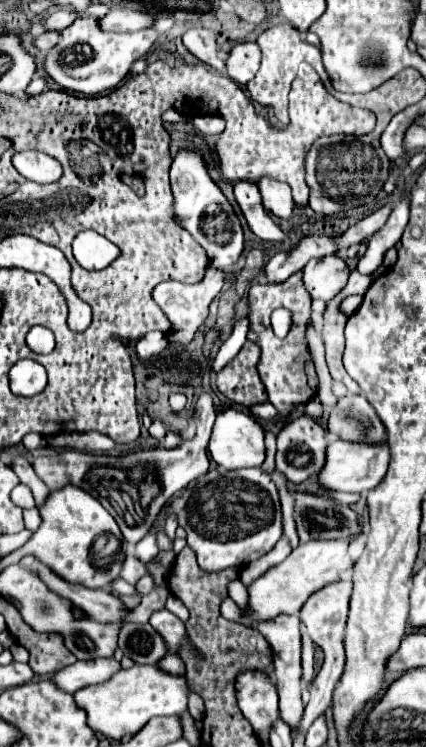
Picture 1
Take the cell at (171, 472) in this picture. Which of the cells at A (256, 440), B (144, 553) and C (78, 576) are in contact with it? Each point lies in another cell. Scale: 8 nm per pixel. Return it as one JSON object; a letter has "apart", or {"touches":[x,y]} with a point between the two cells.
{"A":{"touches":[212,428]},"B":{"touches":[141,538]},"C":{"touches":[105,509]}}

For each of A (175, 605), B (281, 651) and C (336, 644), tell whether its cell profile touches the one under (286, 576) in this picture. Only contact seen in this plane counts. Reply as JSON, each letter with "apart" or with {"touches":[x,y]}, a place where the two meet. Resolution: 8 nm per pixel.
{"A":"apart","B":{"touches":[276,617]},"C":{"touches":[313,592]}}

